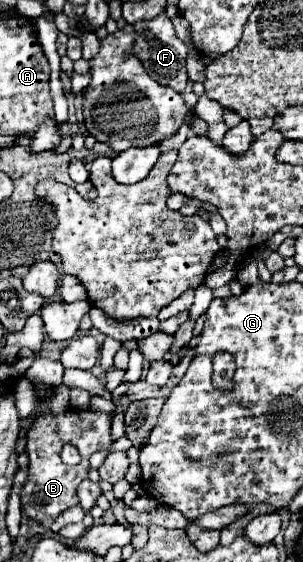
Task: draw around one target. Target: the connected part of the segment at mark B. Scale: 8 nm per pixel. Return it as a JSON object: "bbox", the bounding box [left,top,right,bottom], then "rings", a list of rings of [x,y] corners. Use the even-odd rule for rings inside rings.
{"bbox":[20,409,112,527],"rings":[[[70,409],[64,415],[54,413],[40,413],[30,429],[28,429],[28,477],[26,483],[20,489],[20,503],[22,503],[22,515],[28,519],[42,523],[44,527],[50,527],[54,519],[78,505],[78,495],[76,487],[80,481],[88,477],[88,459],[96,451],[104,451],[112,445],[110,439],[110,423],[112,417],[102,411],[80,411],[80,409]],[[64,443],[72,443],[78,453],[82,455],[82,465],[80,467],[66,467],[60,459],[60,451]]]}

